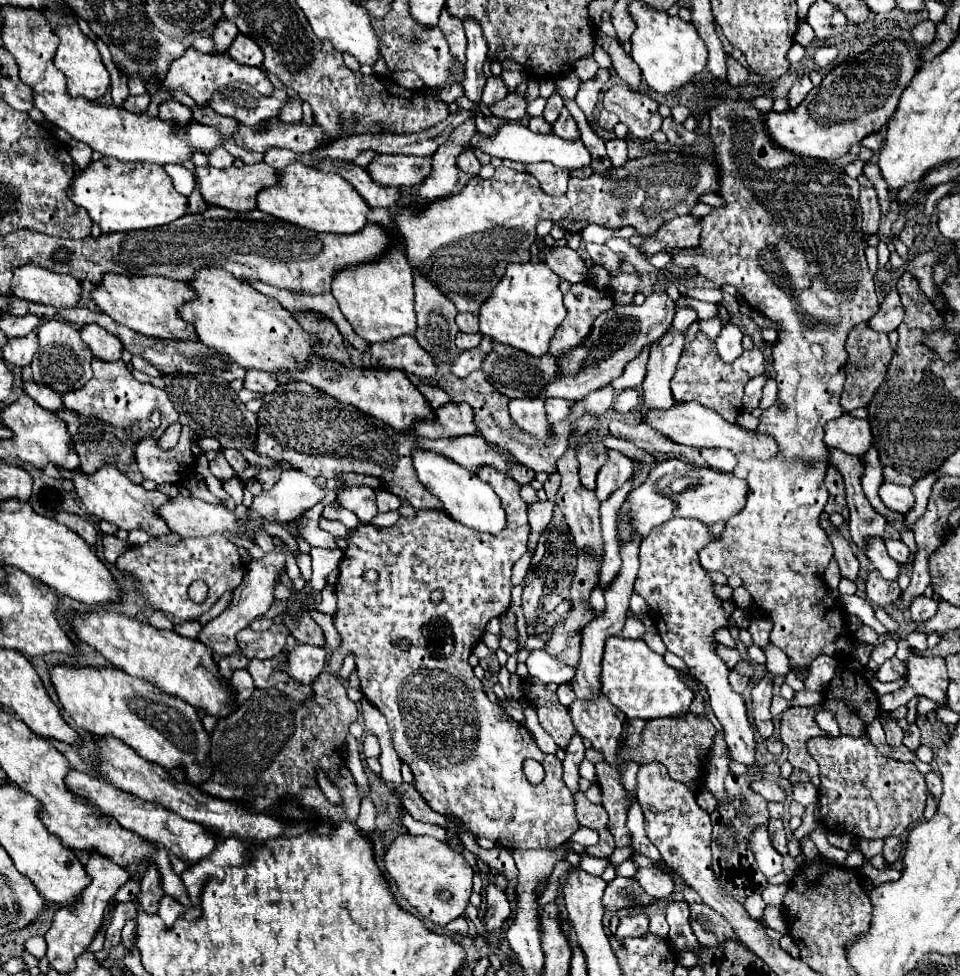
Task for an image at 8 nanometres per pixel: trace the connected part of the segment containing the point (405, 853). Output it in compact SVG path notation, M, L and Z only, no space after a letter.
M399 834L387 848L385 868L395 880L397 890L429 922L445 926L451 920L463 916L465 908L469 906L473 868L463 858L463 854L455 852L449 844L439 842L437 838Z

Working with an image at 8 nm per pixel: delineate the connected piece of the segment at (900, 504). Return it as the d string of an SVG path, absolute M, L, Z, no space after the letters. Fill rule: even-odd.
M893 482L881 484L879 498L889 510L899 512L899 514L907 514L911 510L911 506L915 504L915 498L911 496L911 488L899 486L899 484L893 484Z

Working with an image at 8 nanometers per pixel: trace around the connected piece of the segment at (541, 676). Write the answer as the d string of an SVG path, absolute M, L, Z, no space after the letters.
M533 650L533 652L529 652L529 658L527 658L525 666L529 670L529 676L541 680L543 684L551 684L551 682L565 684L575 674L575 668L567 668L557 658L547 654L545 650Z

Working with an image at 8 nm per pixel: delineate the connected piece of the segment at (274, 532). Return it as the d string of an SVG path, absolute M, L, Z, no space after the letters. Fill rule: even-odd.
M264 521L264 529L270 536L278 536L285 542L286 545L289 546L291 551L296 551L298 549L298 544L296 540L286 531L286 529L280 524L270 523L268 521Z

